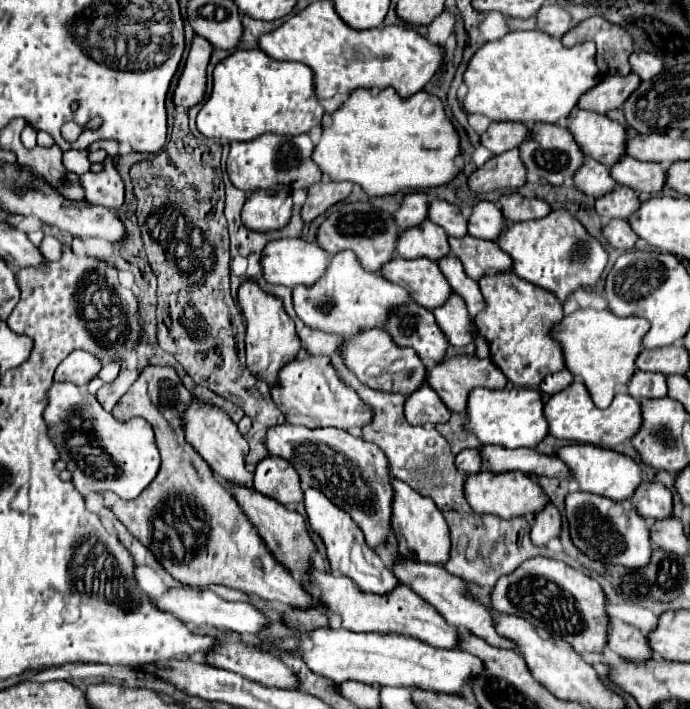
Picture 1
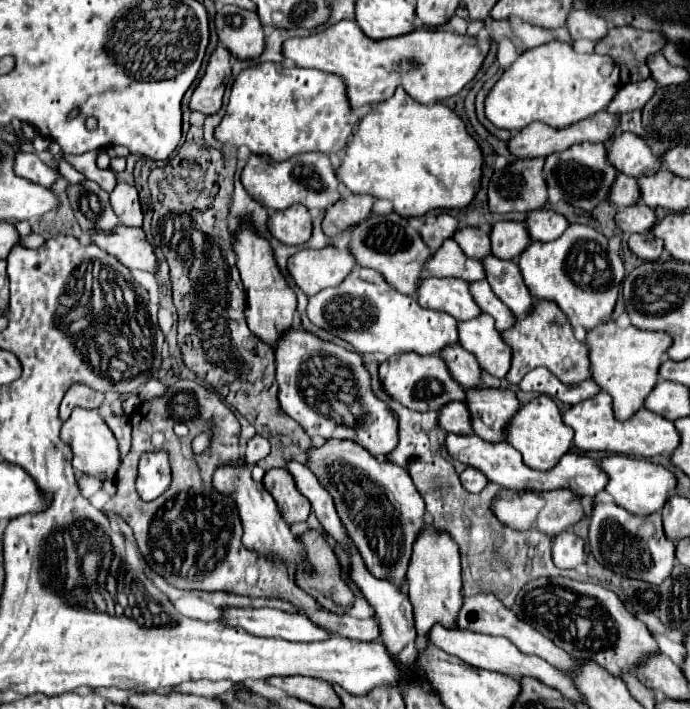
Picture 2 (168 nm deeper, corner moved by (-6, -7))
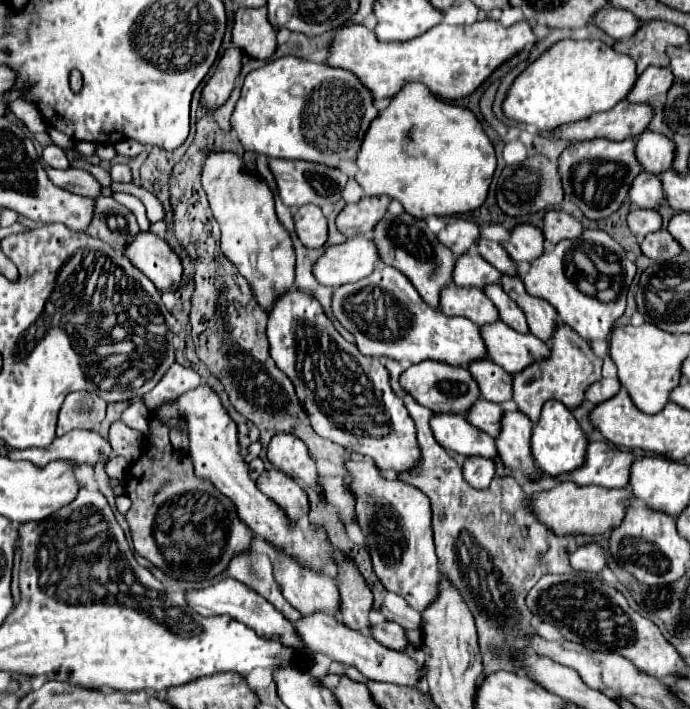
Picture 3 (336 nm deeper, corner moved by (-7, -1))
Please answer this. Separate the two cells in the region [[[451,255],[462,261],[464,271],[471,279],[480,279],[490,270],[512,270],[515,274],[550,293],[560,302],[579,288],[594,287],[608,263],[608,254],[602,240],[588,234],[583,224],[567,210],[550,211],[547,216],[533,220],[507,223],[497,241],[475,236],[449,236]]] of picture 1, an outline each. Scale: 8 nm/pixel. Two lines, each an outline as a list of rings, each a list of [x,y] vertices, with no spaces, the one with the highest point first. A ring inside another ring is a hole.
[[[567,210],[550,211],[544,217],[507,223],[497,237],[497,243],[510,256],[511,270],[519,278],[554,293],[563,303],[573,291],[594,287],[609,258],[604,242],[590,236],[583,224]]]
[[[469,235],[449,236],[448,245],[451,255],[462,261],[466,275],[473,280],[478,281],[490,270],[502,272],[511,269],[512,260],[497,241]]]

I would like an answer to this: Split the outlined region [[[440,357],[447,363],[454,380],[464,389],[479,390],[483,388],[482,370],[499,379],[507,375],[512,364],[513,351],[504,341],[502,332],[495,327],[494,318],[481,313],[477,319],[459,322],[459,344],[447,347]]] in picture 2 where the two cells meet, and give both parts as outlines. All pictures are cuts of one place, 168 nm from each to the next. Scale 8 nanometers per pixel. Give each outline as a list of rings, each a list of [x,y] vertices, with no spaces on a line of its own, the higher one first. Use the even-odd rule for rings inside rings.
[[[481,313],[477,319],[459,322],[458,345],[473,353],[482,370],[496,378],[502,379],[510,370],[512,348],[506,344],[490,315]]]
[[[450,346],[443,350],[440,357],[447,363],[454,380],[458,381],[467,390],[483,388],[482,367],[476,356],[462,346]]]

